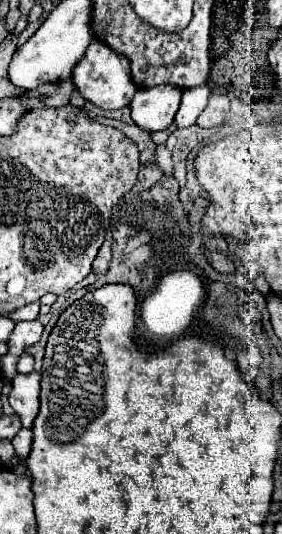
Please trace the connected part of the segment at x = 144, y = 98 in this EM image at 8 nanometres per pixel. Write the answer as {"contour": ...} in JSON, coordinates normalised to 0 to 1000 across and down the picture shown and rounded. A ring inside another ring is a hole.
{"contour":[[[631,163],[489,167],[461,193],[475,234],[511,245],[596,242],[631,208],[638,182],[645,170],[631,170]]]}

